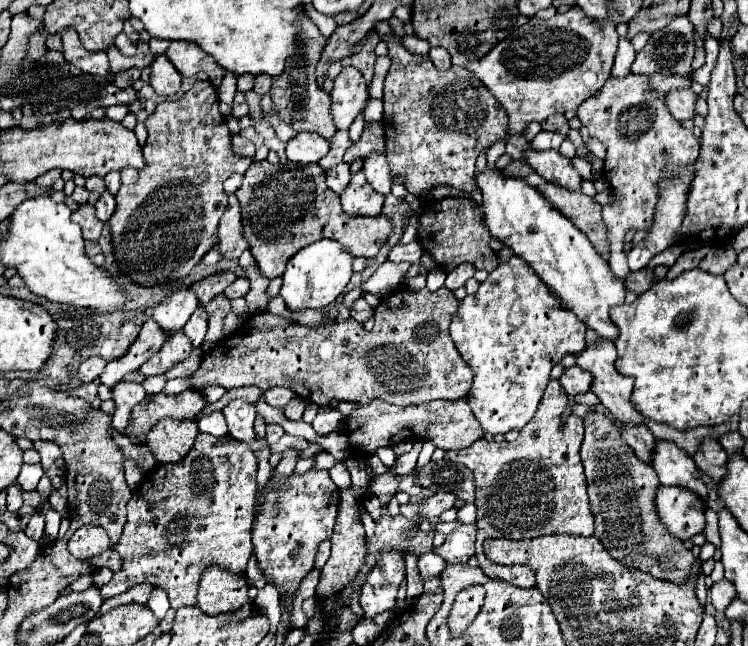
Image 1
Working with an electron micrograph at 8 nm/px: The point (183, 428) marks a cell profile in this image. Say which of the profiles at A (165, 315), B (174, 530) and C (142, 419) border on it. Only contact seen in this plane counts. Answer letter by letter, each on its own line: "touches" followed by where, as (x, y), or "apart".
A: apart
B: touches (184, 454)
C: touches (163, 419)

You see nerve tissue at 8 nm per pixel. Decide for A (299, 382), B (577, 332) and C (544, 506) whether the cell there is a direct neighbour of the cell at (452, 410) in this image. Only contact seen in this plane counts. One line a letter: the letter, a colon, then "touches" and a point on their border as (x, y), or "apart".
A: touches (409, 404)
B: touches (474, 415)
C: touches (464, 447)

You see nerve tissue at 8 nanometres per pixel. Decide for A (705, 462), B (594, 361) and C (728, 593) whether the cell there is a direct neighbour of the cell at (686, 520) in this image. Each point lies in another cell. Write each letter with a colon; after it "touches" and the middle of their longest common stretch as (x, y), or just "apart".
A: apart
B: apart
C: apart

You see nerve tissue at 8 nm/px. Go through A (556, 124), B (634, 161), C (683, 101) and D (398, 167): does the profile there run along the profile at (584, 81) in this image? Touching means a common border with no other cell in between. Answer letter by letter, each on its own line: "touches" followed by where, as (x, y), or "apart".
A: touches (551, 115)
B: touches (593, 93)
C: apart
D: touches (492, 95)

